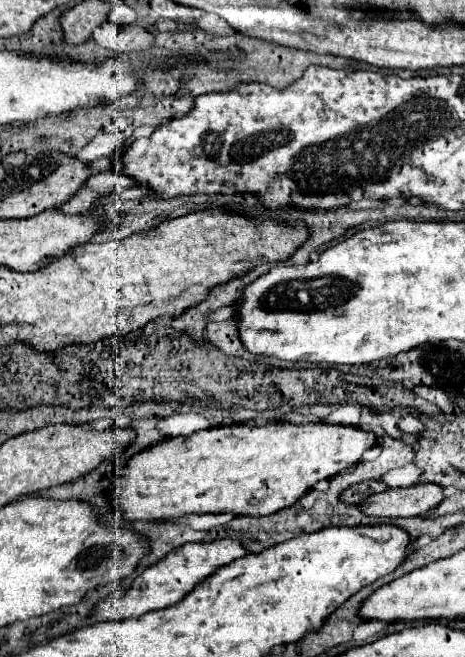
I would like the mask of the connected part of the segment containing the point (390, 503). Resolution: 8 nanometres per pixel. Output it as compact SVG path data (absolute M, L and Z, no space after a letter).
M431 482L415 484L409 488L391 488L361 502L361 510L367 516L419 516L441 504L445 498L443 488Z

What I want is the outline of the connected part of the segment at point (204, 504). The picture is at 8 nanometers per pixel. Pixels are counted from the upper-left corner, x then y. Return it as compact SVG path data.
M273 422L265 426L231 424L195 432L191 436L165 438L163 442L135 454L115 482L115 504L125 520L169 520L185 514L221 514L265 516L293 506L307 494L313 484L355 466L363 452L373 448L377 438L359 426L327 424L327 422Z

